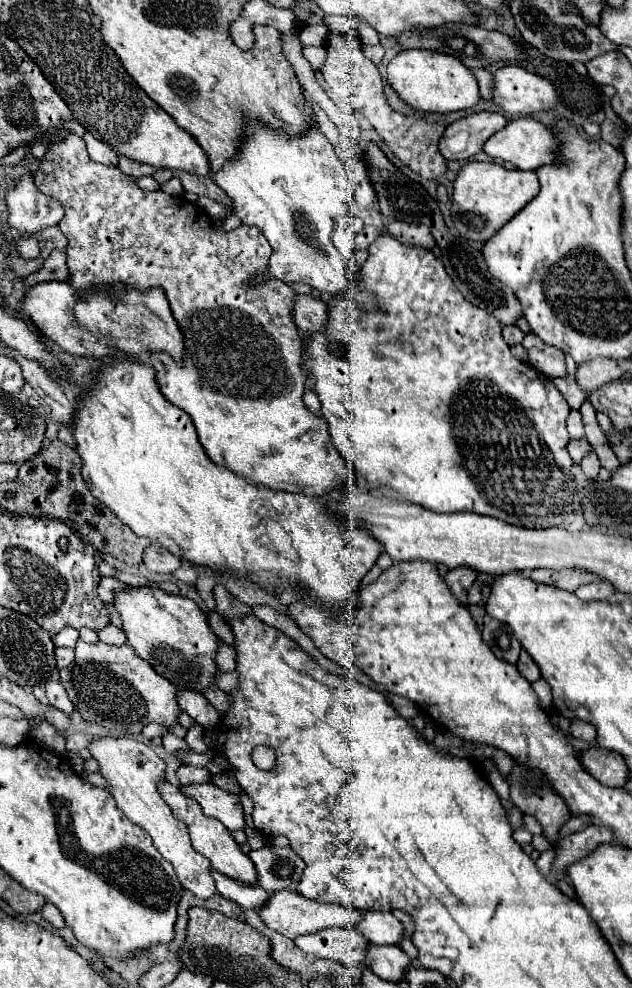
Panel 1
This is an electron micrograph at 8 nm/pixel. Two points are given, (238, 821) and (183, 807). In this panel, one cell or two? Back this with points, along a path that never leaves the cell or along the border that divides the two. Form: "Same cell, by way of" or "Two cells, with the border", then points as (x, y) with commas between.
Two cells, with the border (181, 788), (182, 793), (185, 793), (189, 798), (194, 799), (194, 801), (200, 804), (202, 811), (208, 817), (218, 819), (231, 832)

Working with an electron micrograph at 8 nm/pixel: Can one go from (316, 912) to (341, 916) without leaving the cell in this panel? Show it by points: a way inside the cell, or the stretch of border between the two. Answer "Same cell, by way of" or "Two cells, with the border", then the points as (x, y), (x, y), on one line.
Same cell, by way of (328, 914)

